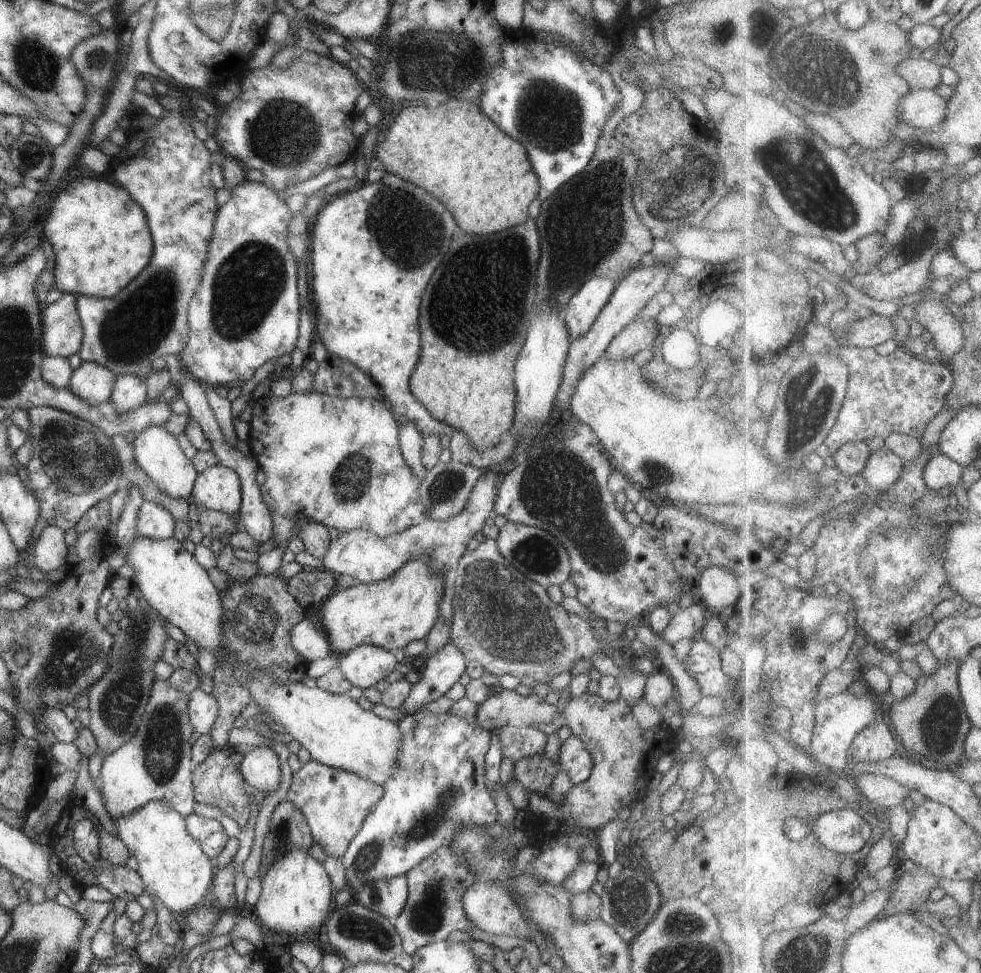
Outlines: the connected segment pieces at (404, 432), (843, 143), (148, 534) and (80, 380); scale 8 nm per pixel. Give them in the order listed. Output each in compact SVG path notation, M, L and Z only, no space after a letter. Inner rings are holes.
M414 423L399 424L398 428L400 452L406 466L416 474L416 478L424 478L428 470L422 464L423 436Z
M804 111L804 114L801 115L806 118L806 122L808 122L820 136L824 136L826 142L830 142L830 144L833 144L836 148L848 149L857 143L857 140L848 132L846 126L831 114L816 114L812 111L806 114L806 111Z
M144 501L137 515L135 534L150 540L166 540L175 536L176 520L166 508Z
M83 362L79 368L72 372L66 388L80 396L88 404L102 404L108 401L113 394L117 374L100 364Z

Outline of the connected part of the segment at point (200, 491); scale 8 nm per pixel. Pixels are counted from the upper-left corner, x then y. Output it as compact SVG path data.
M220 463L210 466L198 474L190 500L208 510L230 512L239 524L242 491L238 473Z

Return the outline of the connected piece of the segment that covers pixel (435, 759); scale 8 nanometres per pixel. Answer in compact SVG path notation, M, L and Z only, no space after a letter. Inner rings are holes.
M428 707L407 713L397 725L402 732L398 746L398 764L393 778L384 787L382 800L366 816L360 832L350 841L342 857L346 886L353 894L364 884L404 875L418 862L434 854L438 848L450 846L450 840L470 824L490 825L498 820L498 810L490 790L486 788L486 752L490 735L485 728L470 724L453 712L434 713Z

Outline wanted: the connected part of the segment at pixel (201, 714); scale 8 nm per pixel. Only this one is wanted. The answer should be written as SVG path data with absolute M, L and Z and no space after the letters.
M198 688L188 693L188 718L190 718L190 724L193 726L193 730L196 734L208 735L218 718L218 702L216 698L211 694L206 694L206 688Z

